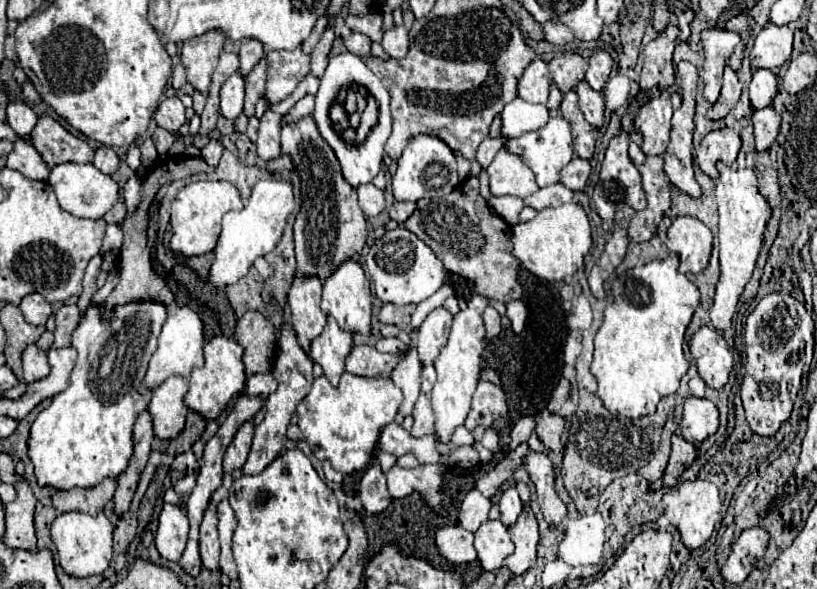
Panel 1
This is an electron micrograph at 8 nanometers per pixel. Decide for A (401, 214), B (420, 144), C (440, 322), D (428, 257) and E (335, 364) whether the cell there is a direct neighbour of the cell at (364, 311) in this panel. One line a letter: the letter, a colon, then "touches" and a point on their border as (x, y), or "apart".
A: apart
B: apart
C: apart
D: touches (367, 276)
E: touches (338, 324)

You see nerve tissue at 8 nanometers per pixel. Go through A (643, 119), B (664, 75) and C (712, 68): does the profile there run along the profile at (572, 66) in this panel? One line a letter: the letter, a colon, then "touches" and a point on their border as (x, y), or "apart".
A: apart
B: apart
C: apart

